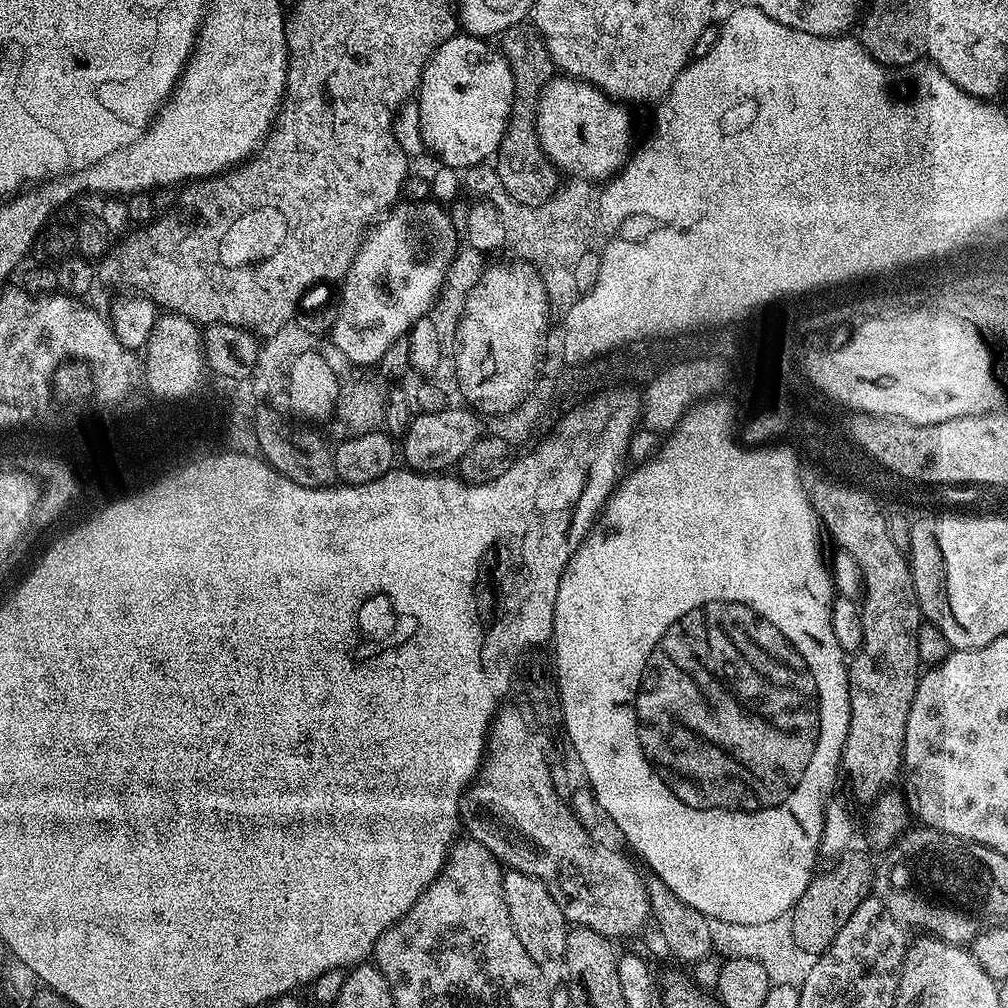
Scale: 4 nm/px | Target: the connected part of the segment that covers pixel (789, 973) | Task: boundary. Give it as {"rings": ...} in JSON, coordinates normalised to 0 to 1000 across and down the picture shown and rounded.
{"rings":[[[773,909],[764,915],[748,915],[747,917],[729,917],[703,912],[706,939],[715,949],[744,950],[760,962],[763,977],[775,976],[793,980],[800,974],[804,962],[808,962],[811,945],[801,944],[788,938],[788,926],[784,923],[782,909]]]}

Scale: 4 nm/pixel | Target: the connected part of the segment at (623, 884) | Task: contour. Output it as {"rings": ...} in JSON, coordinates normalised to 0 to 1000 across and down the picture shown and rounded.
{"rings":[[[500,706],[492,715],[491,724],[485,722],[478,761],[456,792],[456,816],[459,824],[467,832],[478,835],[478,839],[488,841],[488,847],[501,862],[537,873],[564,918],[576,917],[585,923],[593,923],[593,927],[604,931],[627,929],[645,913],[636,866],[631,866],[630,859],[623,857],[617,846],[591,837],[590,831],[575,818],[573,810],[570,805],[561,806],[549,789],[536,743],[528,736],[528,731],[521,725],[516,712],[510,706]]]}

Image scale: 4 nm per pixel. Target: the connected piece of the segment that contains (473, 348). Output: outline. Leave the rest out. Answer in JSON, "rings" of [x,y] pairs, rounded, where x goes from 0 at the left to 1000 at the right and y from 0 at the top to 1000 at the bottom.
{"rings":[[[498,264],[480,273],[478,284],[464,298],[464,307],[458,315],[456,353],[450,362],[460,401],[466,399],[476,401],[484,409],[500,409],[519,392],[520,385],[527,383],[528,353],[536,342],[536,334],[531,330],[537,326],[537,304],[538,288],[536,281],[530,280],[530,264]]]}

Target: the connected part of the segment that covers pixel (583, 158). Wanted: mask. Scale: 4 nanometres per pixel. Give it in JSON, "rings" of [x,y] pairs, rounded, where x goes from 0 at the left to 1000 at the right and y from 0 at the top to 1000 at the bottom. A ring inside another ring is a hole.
{"rings":[[[563,73],[553,74],[541,83],[532,103],[532,132],[536,144],[544,147],[544,152],[552,155],[552,160],[556,163],[567,166],[567,171],[597,173],[607,171],[607,168],[614,171],[629,150],[627,115],[619,107],[622,106],[616,100],[608,98],[596,87],[591,87],[580,79],[570,78]]]}

